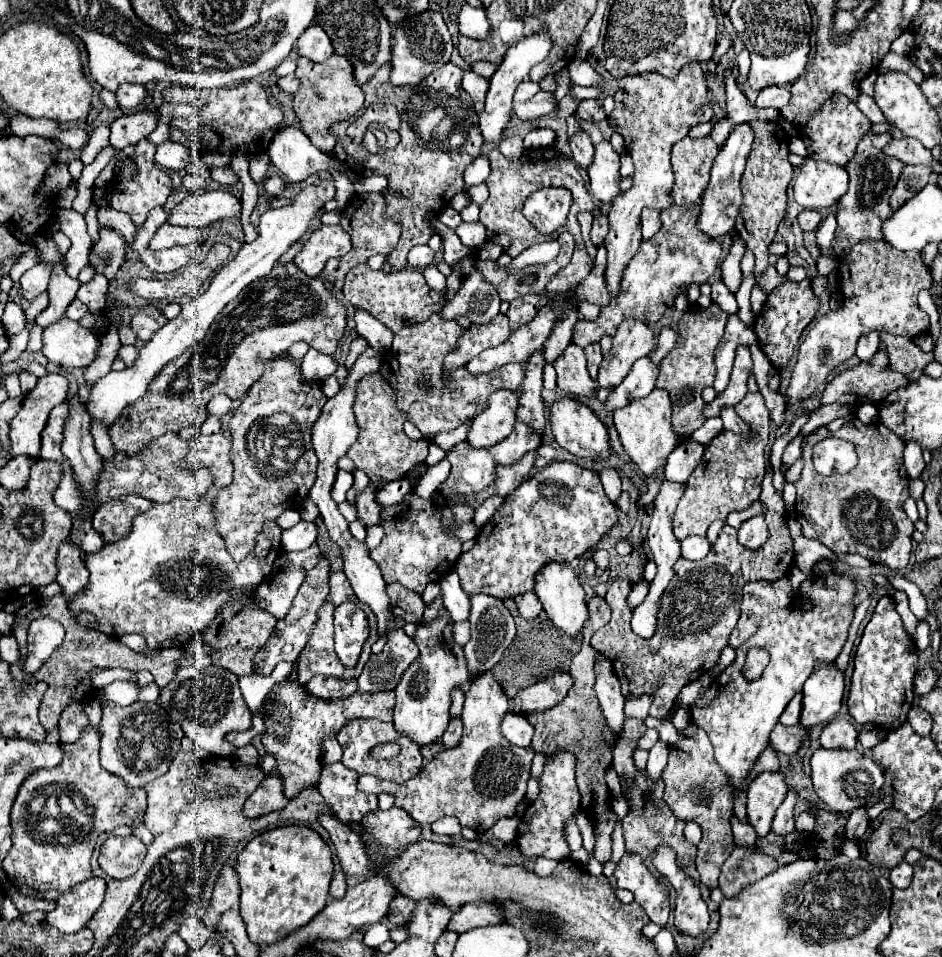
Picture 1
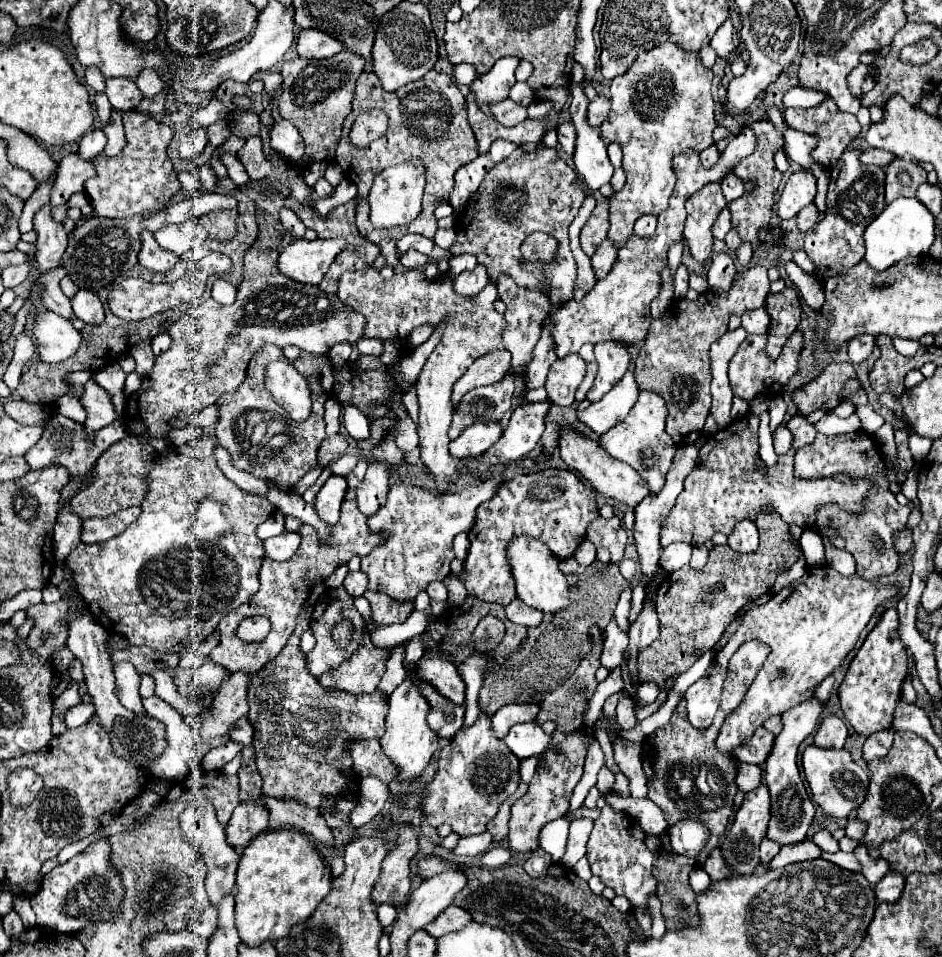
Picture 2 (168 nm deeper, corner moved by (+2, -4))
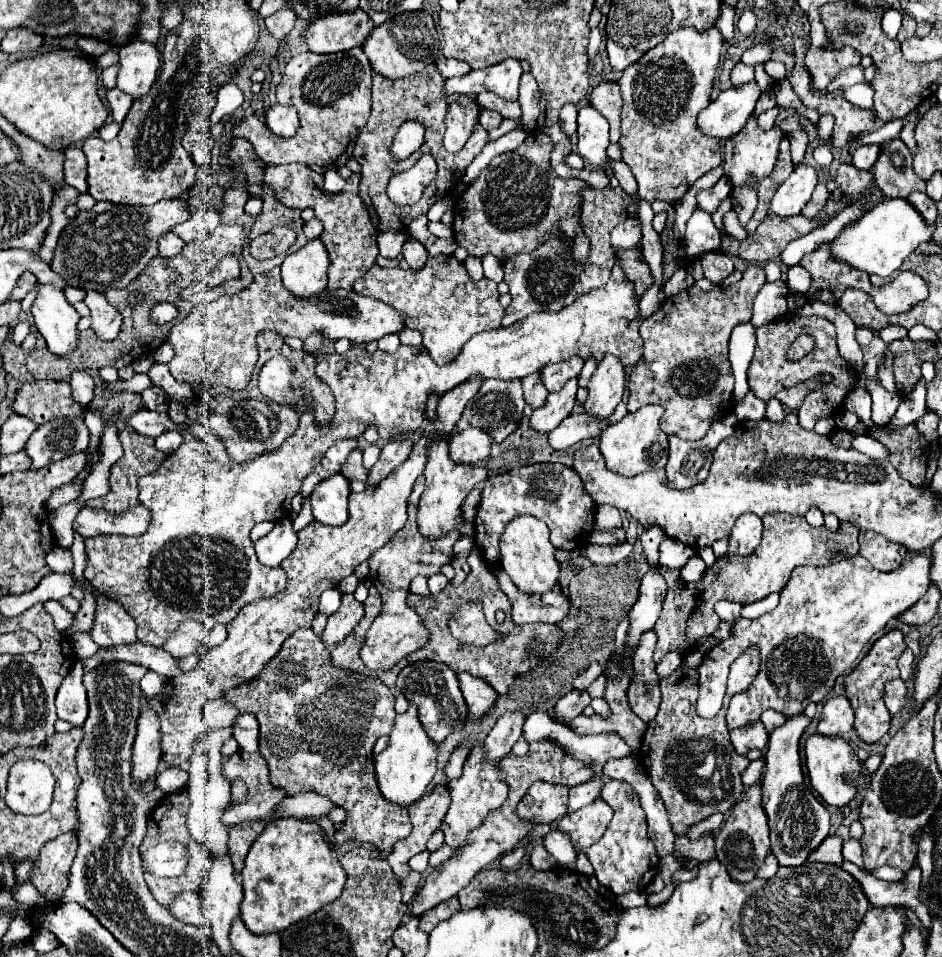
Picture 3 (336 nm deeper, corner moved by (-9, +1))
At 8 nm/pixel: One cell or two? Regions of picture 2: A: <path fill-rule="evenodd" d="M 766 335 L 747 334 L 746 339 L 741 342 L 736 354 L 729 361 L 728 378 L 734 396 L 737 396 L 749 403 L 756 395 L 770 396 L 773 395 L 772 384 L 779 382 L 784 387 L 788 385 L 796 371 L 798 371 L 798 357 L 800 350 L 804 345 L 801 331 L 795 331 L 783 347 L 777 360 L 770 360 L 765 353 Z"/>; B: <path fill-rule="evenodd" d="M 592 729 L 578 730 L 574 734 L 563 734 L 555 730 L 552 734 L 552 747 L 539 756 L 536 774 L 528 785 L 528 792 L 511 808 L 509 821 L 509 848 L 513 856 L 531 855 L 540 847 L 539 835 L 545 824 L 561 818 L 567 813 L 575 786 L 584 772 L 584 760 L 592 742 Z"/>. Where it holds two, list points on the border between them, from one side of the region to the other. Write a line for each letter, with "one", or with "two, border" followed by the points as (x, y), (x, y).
A: one
B: one

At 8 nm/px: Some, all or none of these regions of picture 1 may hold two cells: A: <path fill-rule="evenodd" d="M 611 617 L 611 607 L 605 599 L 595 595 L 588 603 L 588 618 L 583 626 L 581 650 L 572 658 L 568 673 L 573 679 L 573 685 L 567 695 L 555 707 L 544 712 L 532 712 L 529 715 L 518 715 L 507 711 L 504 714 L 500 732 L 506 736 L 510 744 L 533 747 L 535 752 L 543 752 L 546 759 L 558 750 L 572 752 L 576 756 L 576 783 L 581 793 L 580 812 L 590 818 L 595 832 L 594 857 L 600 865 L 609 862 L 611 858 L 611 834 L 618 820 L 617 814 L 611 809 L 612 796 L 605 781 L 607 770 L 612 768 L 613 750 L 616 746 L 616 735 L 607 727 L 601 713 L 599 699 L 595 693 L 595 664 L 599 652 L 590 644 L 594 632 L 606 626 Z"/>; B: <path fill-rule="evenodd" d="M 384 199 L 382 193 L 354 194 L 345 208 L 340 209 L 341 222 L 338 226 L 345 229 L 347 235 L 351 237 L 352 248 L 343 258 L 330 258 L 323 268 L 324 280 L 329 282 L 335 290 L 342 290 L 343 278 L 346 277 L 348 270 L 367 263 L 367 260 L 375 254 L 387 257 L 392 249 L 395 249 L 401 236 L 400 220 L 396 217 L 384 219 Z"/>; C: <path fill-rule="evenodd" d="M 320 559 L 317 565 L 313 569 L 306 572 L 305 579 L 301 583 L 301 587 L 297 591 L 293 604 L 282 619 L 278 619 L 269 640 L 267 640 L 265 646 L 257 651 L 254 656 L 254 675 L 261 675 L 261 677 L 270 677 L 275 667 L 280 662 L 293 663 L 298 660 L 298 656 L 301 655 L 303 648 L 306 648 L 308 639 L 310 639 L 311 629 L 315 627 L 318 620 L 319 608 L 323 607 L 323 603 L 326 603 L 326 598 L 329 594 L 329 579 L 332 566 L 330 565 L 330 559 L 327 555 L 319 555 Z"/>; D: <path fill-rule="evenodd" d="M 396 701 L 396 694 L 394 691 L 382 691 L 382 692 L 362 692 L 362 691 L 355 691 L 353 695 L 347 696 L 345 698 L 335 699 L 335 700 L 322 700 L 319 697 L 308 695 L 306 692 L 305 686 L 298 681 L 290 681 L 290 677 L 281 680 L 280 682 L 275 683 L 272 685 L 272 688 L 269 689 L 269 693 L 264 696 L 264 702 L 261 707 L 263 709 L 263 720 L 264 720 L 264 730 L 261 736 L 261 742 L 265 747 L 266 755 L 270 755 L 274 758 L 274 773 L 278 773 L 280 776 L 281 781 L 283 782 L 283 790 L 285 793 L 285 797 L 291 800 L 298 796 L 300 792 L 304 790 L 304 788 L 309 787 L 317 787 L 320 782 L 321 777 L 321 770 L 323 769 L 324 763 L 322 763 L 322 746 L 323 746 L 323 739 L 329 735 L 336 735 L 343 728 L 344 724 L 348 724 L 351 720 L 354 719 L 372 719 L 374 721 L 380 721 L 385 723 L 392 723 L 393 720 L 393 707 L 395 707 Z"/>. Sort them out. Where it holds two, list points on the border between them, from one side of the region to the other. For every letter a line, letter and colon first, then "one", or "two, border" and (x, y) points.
A: two, border (526, 715), (526, 719), (534, 730), (530, 746)
B: one
C: one
D: one

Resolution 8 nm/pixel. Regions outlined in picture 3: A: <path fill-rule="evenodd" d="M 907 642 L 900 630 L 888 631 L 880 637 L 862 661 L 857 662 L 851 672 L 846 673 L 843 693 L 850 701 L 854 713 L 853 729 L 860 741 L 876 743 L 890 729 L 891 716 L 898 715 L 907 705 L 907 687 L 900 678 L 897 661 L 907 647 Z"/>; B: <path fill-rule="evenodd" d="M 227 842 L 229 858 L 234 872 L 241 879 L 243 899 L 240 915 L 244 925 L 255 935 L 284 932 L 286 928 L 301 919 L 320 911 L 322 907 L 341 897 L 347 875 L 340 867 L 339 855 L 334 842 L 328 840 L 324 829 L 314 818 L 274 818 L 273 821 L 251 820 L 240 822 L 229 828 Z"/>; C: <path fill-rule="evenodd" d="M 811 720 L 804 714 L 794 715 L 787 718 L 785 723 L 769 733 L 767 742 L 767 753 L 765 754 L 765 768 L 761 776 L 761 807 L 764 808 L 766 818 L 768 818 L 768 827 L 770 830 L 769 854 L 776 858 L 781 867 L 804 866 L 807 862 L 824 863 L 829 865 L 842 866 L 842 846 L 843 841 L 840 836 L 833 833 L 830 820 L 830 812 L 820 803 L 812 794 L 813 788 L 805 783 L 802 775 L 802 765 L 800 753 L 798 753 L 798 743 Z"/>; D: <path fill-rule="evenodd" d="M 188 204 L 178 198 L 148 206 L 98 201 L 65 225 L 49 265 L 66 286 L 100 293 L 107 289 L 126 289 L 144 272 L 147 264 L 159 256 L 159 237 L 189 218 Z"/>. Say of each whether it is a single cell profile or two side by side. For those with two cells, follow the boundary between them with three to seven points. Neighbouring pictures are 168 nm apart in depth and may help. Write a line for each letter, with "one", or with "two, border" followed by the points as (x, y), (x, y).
A: two, border (899, 678), (896, 677), (888, 680), (883, 687), (882, 700), (886, 710), (891, 715)
B: two, border (267, 822), (263, 830), (249, 846), (239, 875)
C: two, border (832, 831), (806, 859), (807, 861)
D: one

